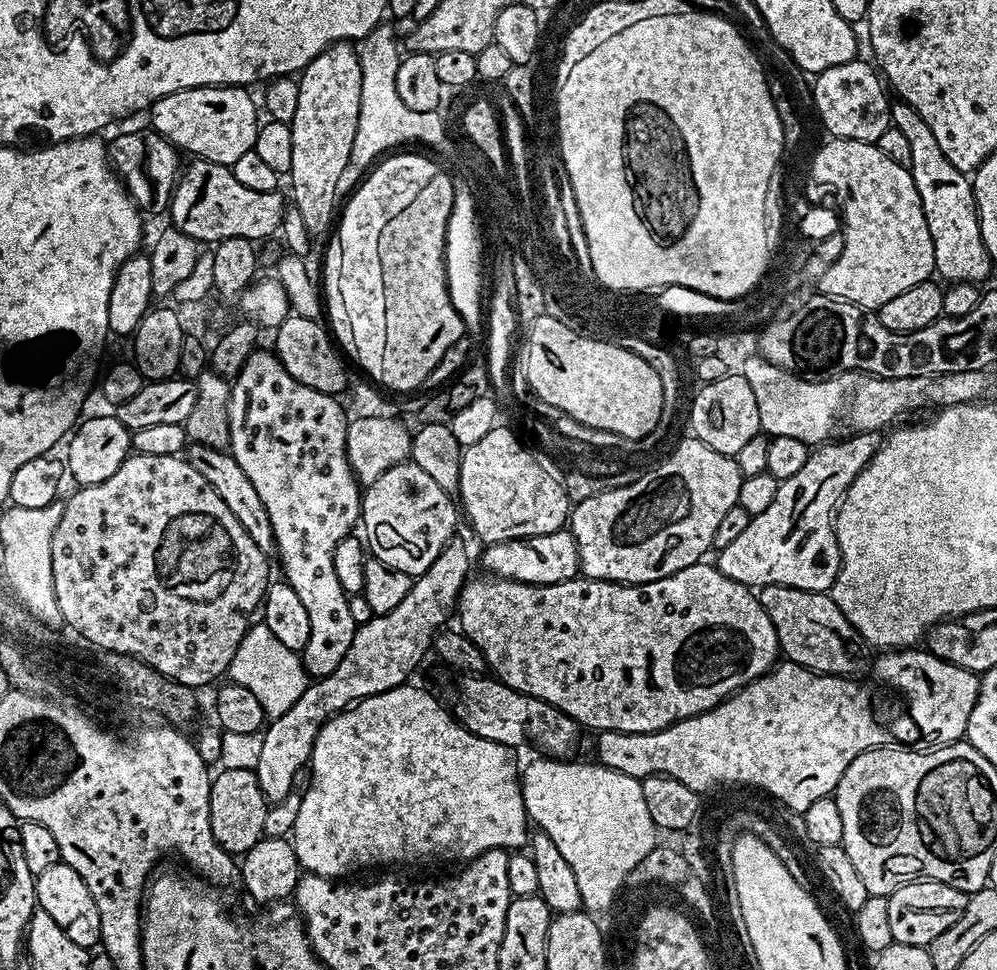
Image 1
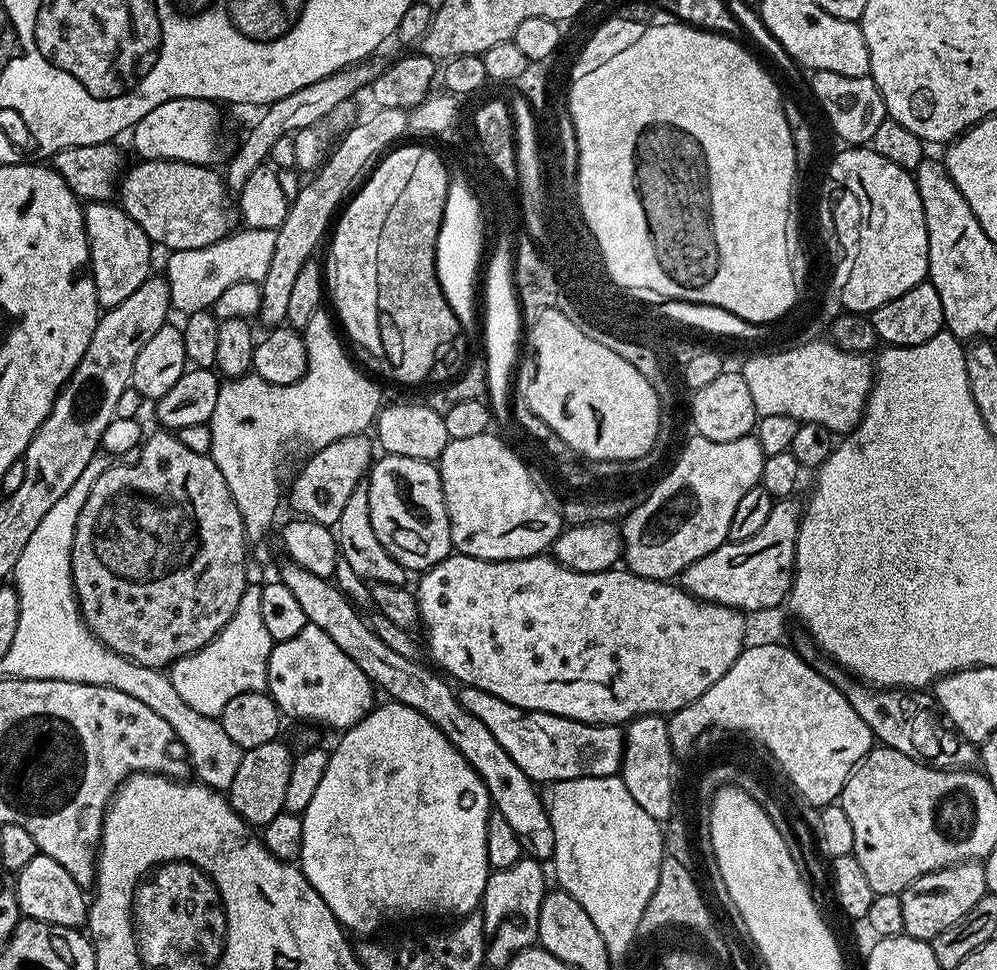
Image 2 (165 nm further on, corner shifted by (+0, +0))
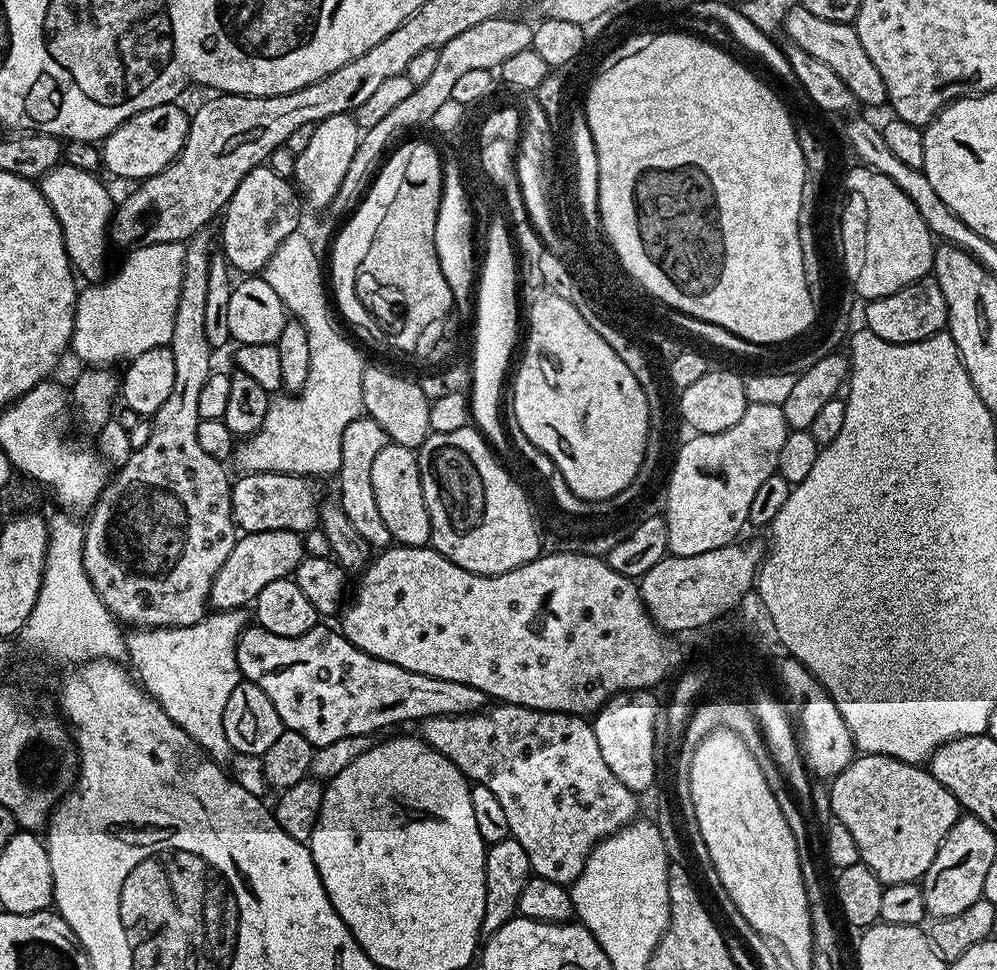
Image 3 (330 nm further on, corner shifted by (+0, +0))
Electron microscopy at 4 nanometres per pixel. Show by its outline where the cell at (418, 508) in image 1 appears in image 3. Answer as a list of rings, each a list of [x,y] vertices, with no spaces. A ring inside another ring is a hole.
[[[388,443],[374,458],[370,473],[374,482],[374,499],[378,502],[378,514],[386,522],[393,541],[397,545],[409,544],[412,548],[423,548],[432,539],[430,514],[426,510],[426,498],[422,498],[422,478],[418,470],[416,452],[401,444]]]

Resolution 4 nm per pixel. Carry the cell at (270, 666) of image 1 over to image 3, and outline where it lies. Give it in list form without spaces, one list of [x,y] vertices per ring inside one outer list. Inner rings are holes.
[[[238,608],[229,612],[213,611],[201,620],[181,628],[149,628],[127,633],[127,663],[145,692],[153,696],[166,714],[205,753],[212,754],[217,740],[224,735],[224,711],[234,686],[242,682],[236,639],[244,633],[245,613]]]

